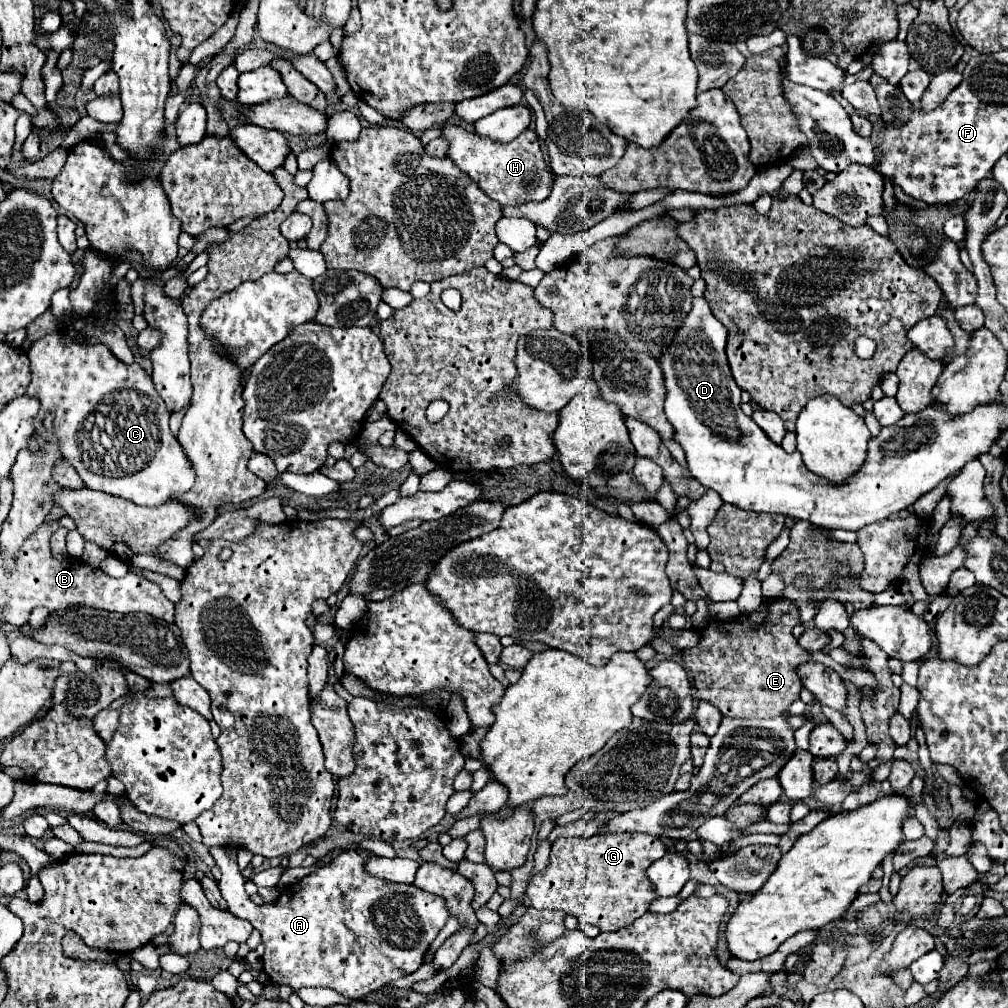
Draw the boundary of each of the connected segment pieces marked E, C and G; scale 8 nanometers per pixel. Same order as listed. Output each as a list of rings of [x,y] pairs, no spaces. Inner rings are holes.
[[[788,597],[764,599],[758,611],[750,615],[738,615],[732,621],[710,621],[704,629],[700,629],[698,645],[680,651],[684,667],[694,679],[696,697],[700,701],[714,703],[714,707],[718,707],[720,713],[726,717],[768,719],[788,711],[802,689],[802,681],[798,679],[796,669],[802,663],[810,661],[810,653],[802,649],[792,635],[792,629],[800,623],[802,621],[798,615],[798,607],[794,607],[794,601],[790,601]]]
[[[66,331],[48,333],[28,349],[32,381],[28,395],[40,399],[40,413],[34,421],[34,429],[42,431],[42,417],[54,413],[54,439],[62,447],[62,457],[82,477],[86,489],[102,491],[130,499],[138,505],[162,505],[174,497],[184,495],[194,485],[194,469],[184,455],[178,439],[170,433],[166,403],[154,389],[152,377],[148,377],[138,363],[124,365],[118,361],[108,347],[88,345],[70,337]],[[94,415],[104,415],[104,429],[100,431],[94,423]]]
[[[624,831],[624,833],[604,833],[588,839],[560,837],[552,843],[550,863],[530,879],[526,887],[526,897],[530,905],[536,909],[566,911],[566,915],[584,919],[590,925],[596,925],[600,931],[618,931],[630,925],[634,919],[642,917],[648,911],[650,901],[658,897],[646,877],[646,869],[662,855],[666,855],[666,847],[654,835]]]

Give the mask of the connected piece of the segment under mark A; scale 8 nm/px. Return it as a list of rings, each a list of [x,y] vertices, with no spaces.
[[[228,847],[208,849],[222,871],[218,885],[222,897],[226,899],[228,911],[238,919],[250,921],[252,927],[262,935],[264,973],[272,983],[290,985],[294,991],[300,987],[328,987],[350,999],[370,995],[386,983],[414,973],[422,965],[428,945],[448,921],[448,911],[442,897],[430,895],[414,885],[372,877],[364,871],[362,857],[354,849],[342,851],[330,865],[324,865],[298,883],[284,887],[274,903],[262,907],[252,903],[250,895],[246,893],[246,880],[238,869],[236,857],[228,855]]]

